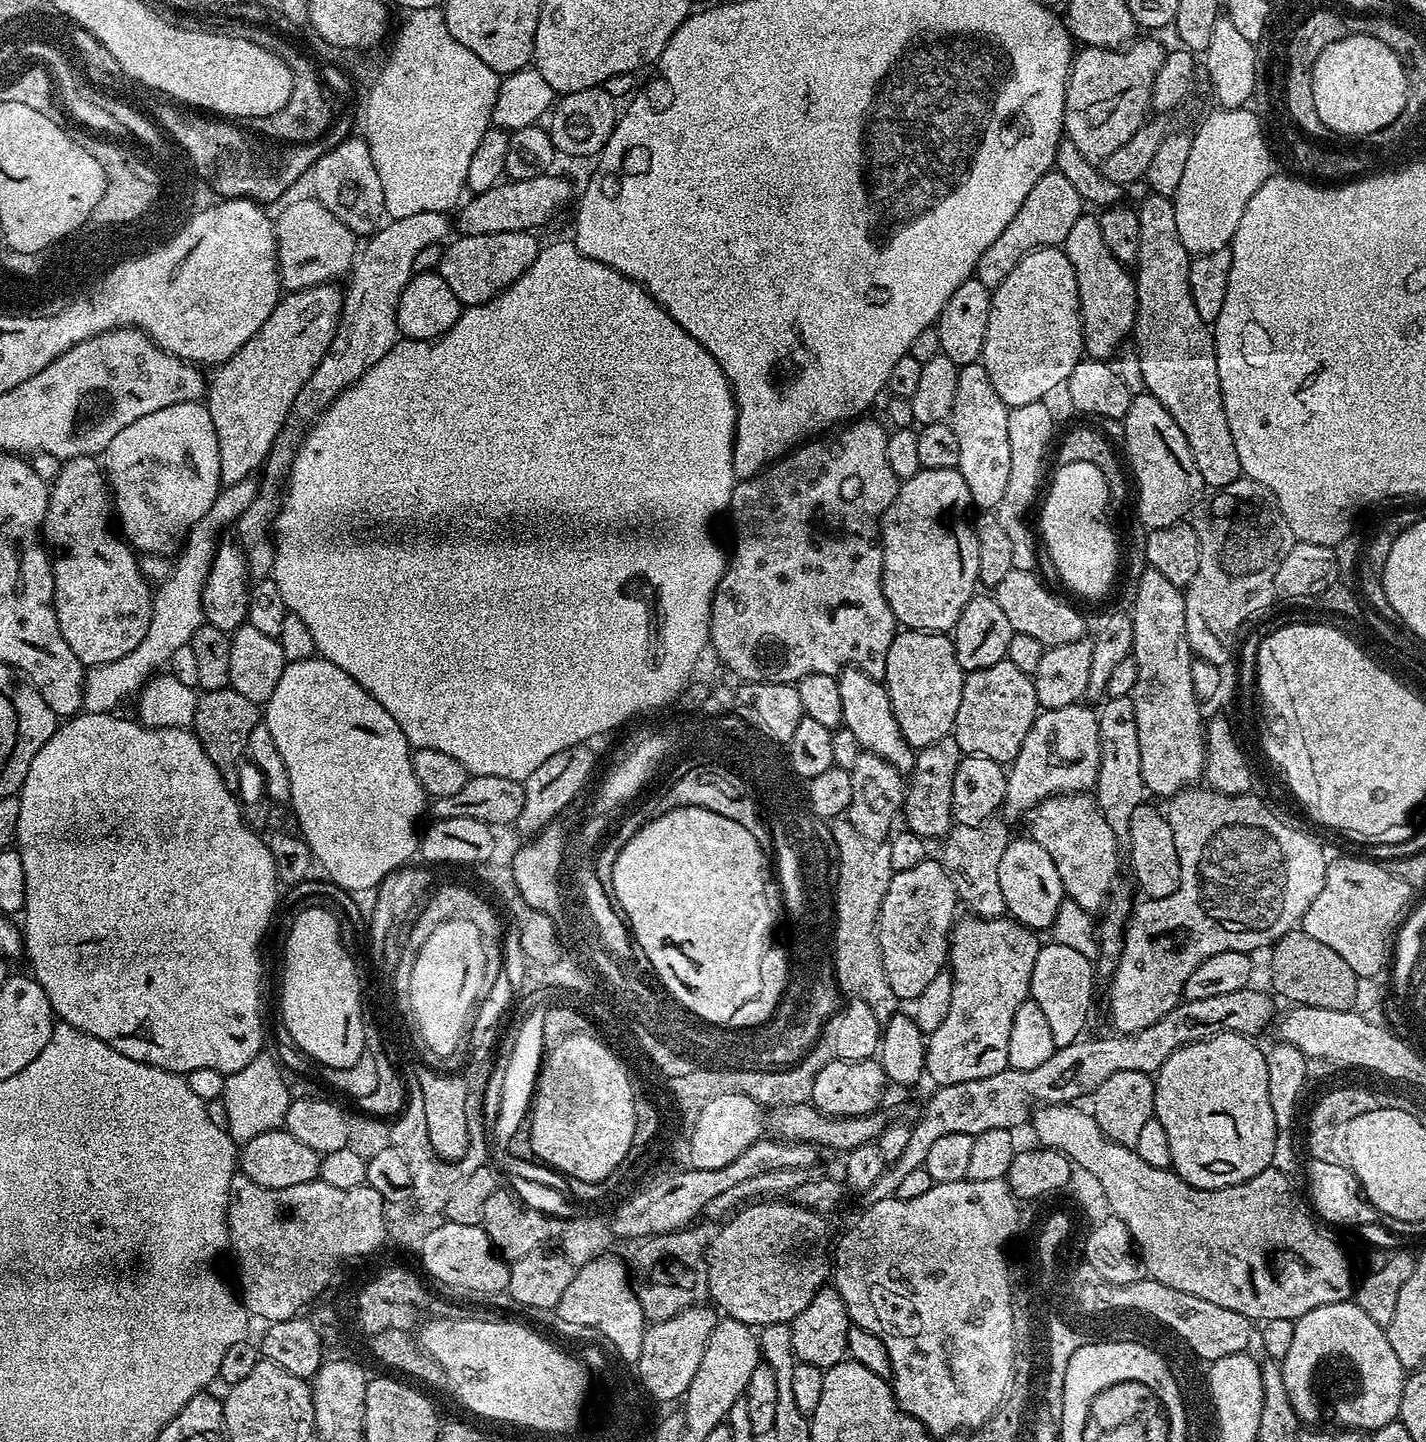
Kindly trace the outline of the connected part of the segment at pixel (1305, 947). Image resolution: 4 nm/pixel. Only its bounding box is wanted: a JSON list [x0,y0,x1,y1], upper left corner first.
[1271,930,1358,1005]

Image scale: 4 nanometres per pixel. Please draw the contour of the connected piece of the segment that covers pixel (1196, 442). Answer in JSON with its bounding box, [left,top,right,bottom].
[1131,193,1242,490]

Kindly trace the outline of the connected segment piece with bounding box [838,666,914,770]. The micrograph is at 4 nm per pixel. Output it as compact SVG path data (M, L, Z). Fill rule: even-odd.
M848 666L839 673L838 691L842 697L843 727L854 733L861 749L878 754L897 770L911 769L914 750L906 742L906 738L902 738L902 730L894 718L888 690L883 683L866 675L861 668Z

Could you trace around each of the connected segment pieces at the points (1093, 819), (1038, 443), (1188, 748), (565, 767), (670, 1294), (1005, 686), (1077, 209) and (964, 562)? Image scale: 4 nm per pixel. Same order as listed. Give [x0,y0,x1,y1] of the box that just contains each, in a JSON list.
[[1027,794,1122,914],[994,400,1057,573],[1130,567,1206,798],[515,744,596,838],[636,1223,717,1322],[951,658,1038,766],[974,170,1085,290],[882,468,978,633]]

